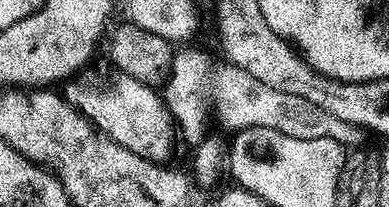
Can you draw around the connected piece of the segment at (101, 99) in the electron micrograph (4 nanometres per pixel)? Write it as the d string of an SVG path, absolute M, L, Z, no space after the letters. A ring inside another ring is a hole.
M82 70L71 75L74 77L64 89L66 101L93 122L98 131L120 142L120 146L132 150L132 154L140 154L149 160L165 161L166 155L174 148L176 129L161 95L151 85L123 72L114 70L109 76L106 72L90 71Z

